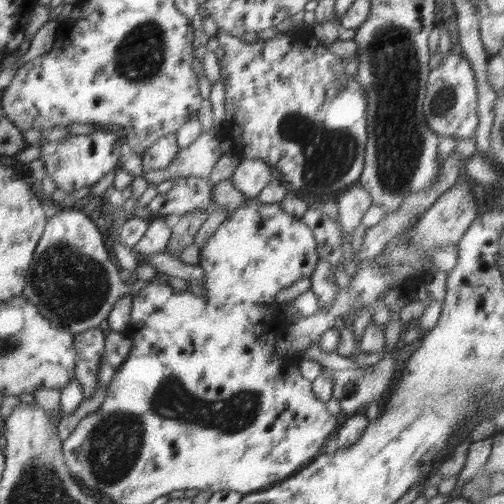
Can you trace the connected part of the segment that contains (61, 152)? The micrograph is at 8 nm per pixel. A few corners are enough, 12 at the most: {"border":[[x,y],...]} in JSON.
{"border":[[101,130],[45,142],[39,160],[74,192],[118,167],[119,135]]}

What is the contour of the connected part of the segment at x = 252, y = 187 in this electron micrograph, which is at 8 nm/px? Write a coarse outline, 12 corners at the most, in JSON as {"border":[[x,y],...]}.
{"border":[[244,159],[228,180],[248,198],[272,178],[272,166]]}

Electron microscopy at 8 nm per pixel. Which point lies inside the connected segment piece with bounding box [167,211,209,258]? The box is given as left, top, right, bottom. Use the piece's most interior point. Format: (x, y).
(184, 228)

